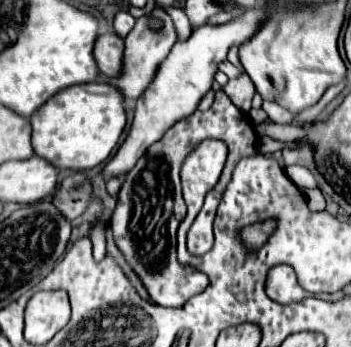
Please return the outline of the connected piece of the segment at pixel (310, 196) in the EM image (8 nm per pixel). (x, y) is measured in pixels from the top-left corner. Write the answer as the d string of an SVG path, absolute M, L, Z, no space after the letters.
M315 188L315 190L305 190L303 194L305 194L305 198L307 198L307 206L311 206L311 210L313 210L313 212L325 210L326 201L319 188Z

